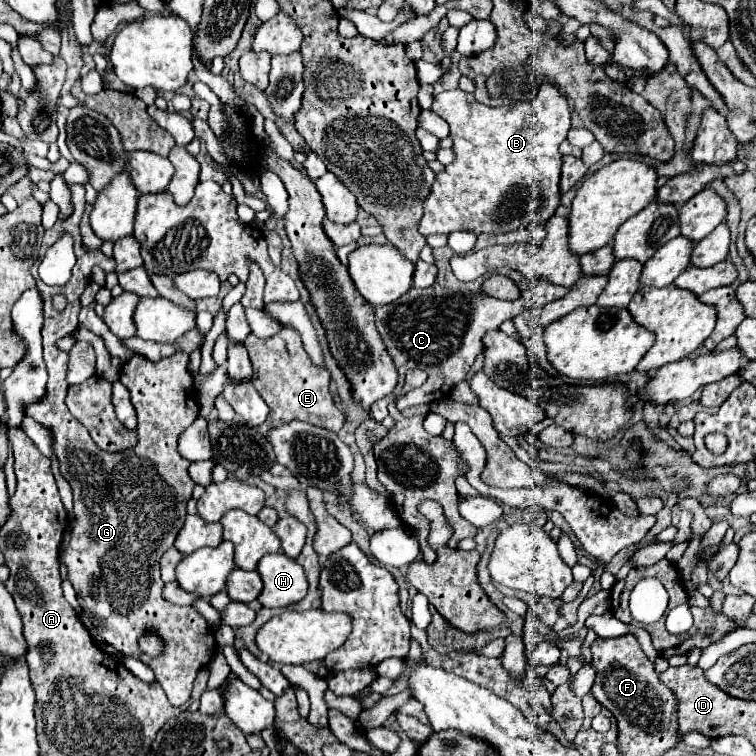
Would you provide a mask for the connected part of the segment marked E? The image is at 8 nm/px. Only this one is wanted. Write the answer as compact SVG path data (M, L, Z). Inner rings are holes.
M283 329L275 337L269 339L257 339L255 335L249 335L245 341L245 349L249 351L251 363L253 363L253 385L263 397L263 401L271 409L271 417L259 427L263 435L267 435L269 429L275 429L279 425L285 425L287 421L305 421L329 431L339 431L345 423L345 417L341 409L337 409L333 395L329 391L331 375L329 371L315 367L309 359L309 355L303 349L301 337L293 329Z

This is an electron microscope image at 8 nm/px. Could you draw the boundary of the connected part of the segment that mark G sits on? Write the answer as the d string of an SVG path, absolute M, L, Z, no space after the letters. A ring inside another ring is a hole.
M71 185L73 191L73 213L71 217L67 217L65 221L55 223L51 229L47 229L41 245L41 252L39 259L31 267L31 275L37 283L37 289L43 297L43 357L45 357L45 365L49 371L49 381L47 381L47 393L39 403L31 403L25 407L25 415L33 417L37 423L41 423L43 427L47 427L51 431L51 447L53 453L59 461L59 471L61 475L67 479L67 483L73 489L73 511L75 511L75 521L71 527L71 543L63 553L63 563L69 569L69 581L73 583L75 591L77 591L77 601L83 609L83 613L91 619L95 619L95 629L97 633L103 637L103 641L111 647L115 647L119 653L123 653L125 657L133 657L137 659L137 645L139 639L145 633L155 631L161 641L165 643L163 653L159 655L157 661L143 661L145 665L149 665L159 681L159 685L163 687L163 691L167 693L167 699L171 701L171 705L185 705L189 701L191 695L191 685L195 675L199 673L199 669L203 665L207 665L211 661L211 657L215 655L215 639L213 633L207 625L207 621L193 609L193 607L179 607L173 605L169 601L165 601L161 597L161 575L159 575L159 559L161 555L173 547L173 541L179 533L179 529L183 527L183 521L187 517L185 505L191 499L191 491L193 491L193 481L187 473L189 463L179 455L177 451L177 439L179 435L195 421L195 417L199 415L199 403L197 403L197 395L193 389L193 377L187 369L189 363L189 355L187 353L175 353L167 359L161 359L157 363L149 361L143 355L135 355L131 357L123 367L121 367L121 383L129 389L131 393L131 403L137 411L137 445L119 453L107 453L101 451L93 439L89 439L87 429L83 429L83 425L69 413L67 405L65 405L65 393L67 393L67 353L63 353L61 349L57 349L57 341L71 335L77 329L77 315L81 311L81 303L79 297L85 289L85 285L91 279L91 267L93 265L101 265L103 269L115 270L115 260L105 257L101 251L95 253L87 253L81 245L81 235L79 235L79 223L81 223L81 215L85 211L85 187L81 185ZM63 233L69 233L73 237L73 249L75 249L75 257L77 263L73 267L73 275L71 279L63 285L63 287L49 287L39 279L38 266L41 258L44 257L47 247L51 247ZM55 293L61 293L69 299L69 305L65 307L63 313L57 313L51 307L51 297Z

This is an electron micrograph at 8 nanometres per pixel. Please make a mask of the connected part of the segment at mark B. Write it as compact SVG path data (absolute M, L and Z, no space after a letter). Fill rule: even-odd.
M543 83L531 101L519 101L509 107L487 107L479 103L471 93L461 89L443 91L435 95L431 109L443 117L451 127L453 153L455 159L449 163L433 181L431 195L423 203L423 219L419 223L421 235L433 233L453 233L453 231L473 231L479 233L507 233L529 223L539 225L553 217L559 207L559 177L561 177L561 153L559 145L571 129L569 105L563 95Z

